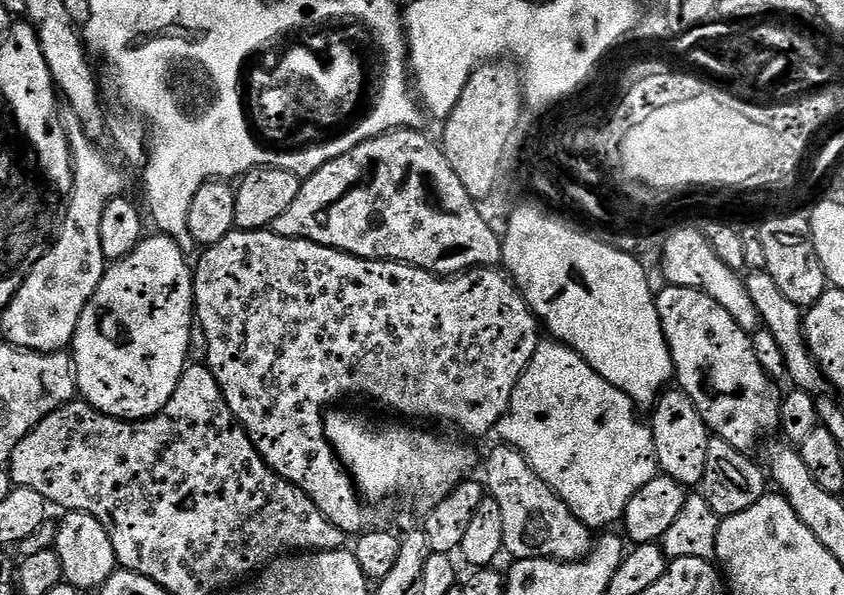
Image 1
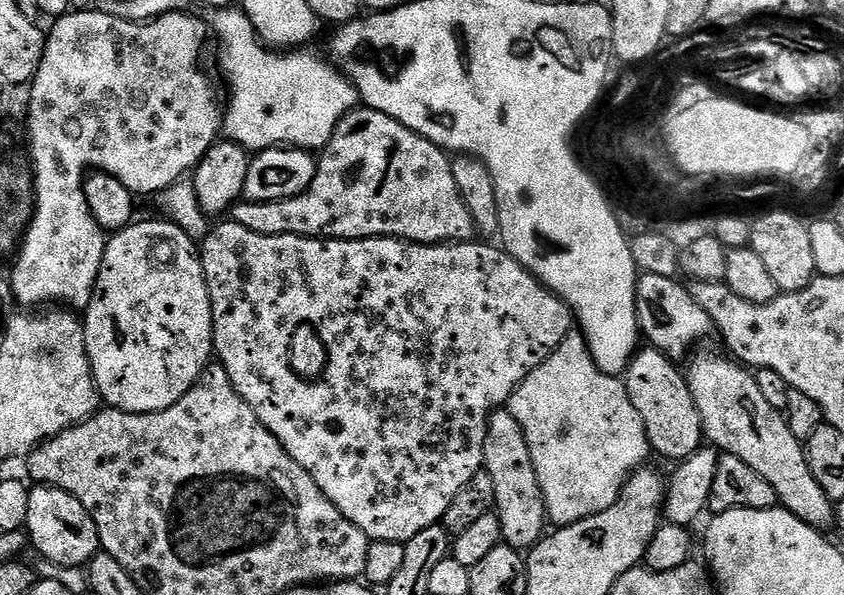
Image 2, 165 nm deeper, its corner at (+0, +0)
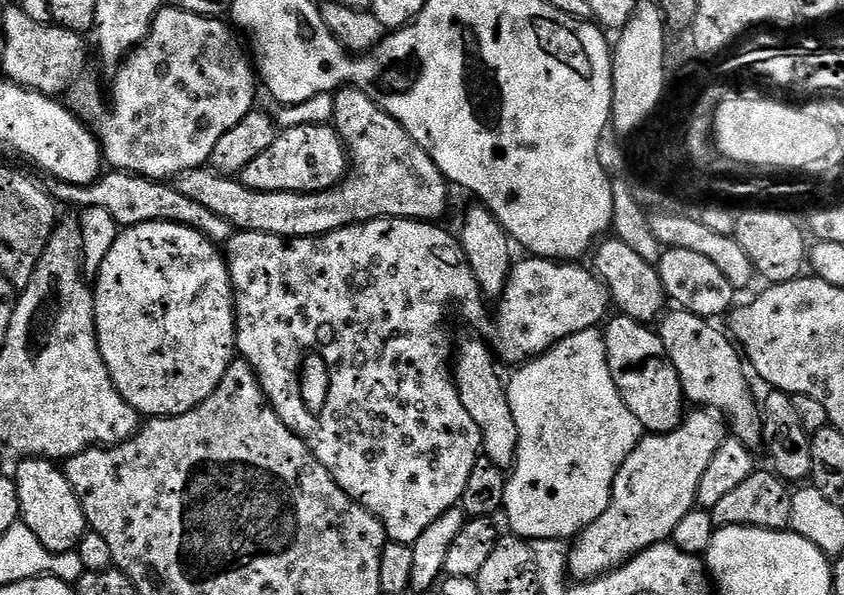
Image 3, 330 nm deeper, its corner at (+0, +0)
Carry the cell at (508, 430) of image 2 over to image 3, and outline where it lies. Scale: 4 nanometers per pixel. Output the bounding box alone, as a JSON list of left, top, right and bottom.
[454,340,518,470]

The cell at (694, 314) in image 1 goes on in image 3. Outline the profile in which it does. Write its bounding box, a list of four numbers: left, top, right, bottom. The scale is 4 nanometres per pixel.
[590,238,666,325]

